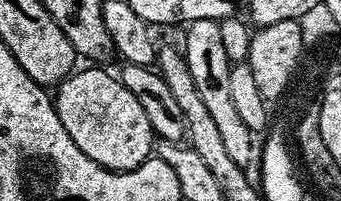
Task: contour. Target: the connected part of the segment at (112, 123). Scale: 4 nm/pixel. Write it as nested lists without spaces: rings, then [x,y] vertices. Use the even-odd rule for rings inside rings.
[[[101,66],[85,67],[89,68],[83,69],[82,72],[70,72],[66,80],[56,85],[55,103],[59,122],[63,122],[63,130],[71,134],[71,142],[75,142],[75,146],[79,146],[79,150],[83,150],[83,154],[87,154],[87,158],[91,158],[99,166],[112,172],[135,170],[142,162],[150,159],[155,148],[155,133],[151,122],[147,122],[147,113],[143,111],[143,105],[136,100],[135,94],[131,94],[131,90],[127,90],[127,86],[123,86],[121,79],[114,73],[112,76],[111,73],[104,72],[101,69],[104,67]]]

